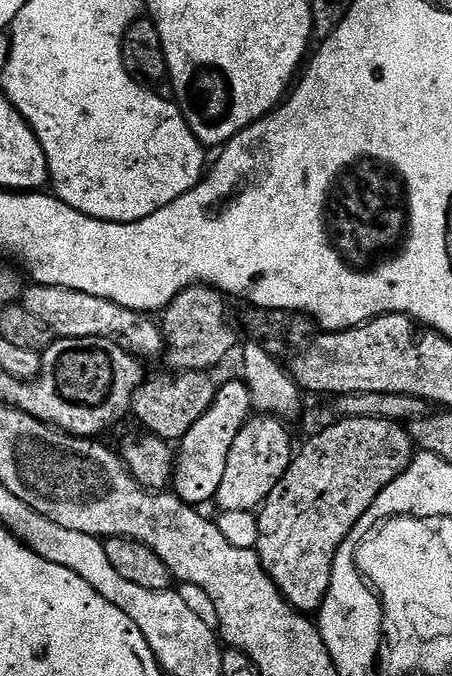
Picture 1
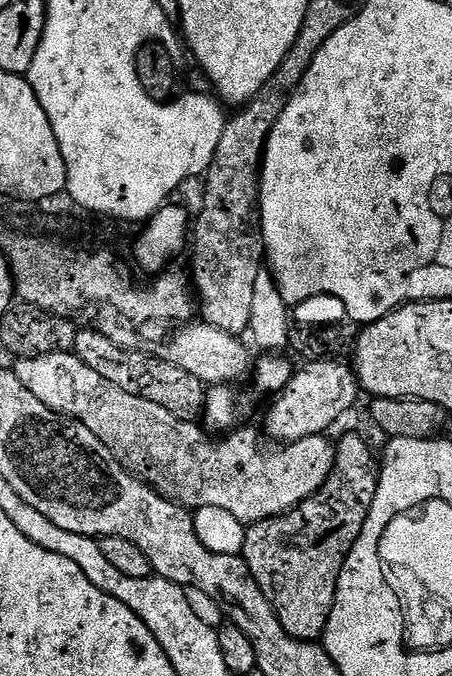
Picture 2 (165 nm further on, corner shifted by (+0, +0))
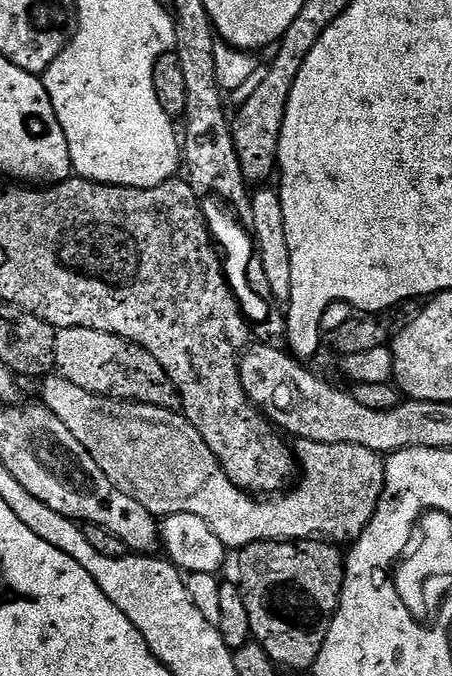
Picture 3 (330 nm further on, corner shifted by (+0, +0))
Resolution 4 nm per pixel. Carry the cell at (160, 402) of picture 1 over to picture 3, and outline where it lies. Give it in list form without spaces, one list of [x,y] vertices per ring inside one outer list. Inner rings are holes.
[[[61,328],[56,333],[54,354],[55,371],[74,382],[74,386],[82,386],[82,390],[118,400],[134,400],[138,404],[153,404],[159,408],[180,408],[180,396],[166,370],[162,370],[160,363],[133,340],[106,334],[102,330]]]

